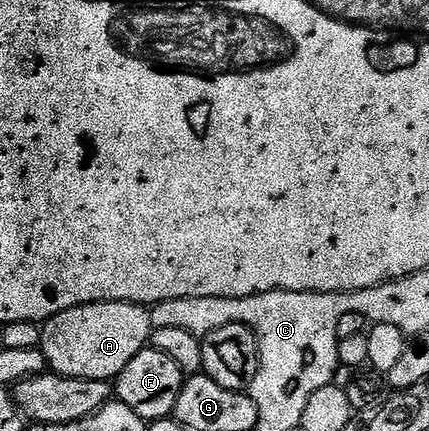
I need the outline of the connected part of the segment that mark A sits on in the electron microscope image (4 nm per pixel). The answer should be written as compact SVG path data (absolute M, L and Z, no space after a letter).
M96 302L67 308L41 326L41 345L48 369L64 378L115 380L140 350L150 345L154 331L149 310L133 302Z

